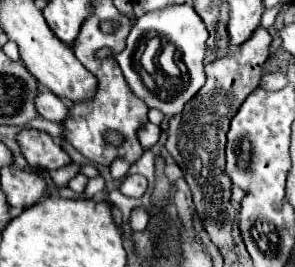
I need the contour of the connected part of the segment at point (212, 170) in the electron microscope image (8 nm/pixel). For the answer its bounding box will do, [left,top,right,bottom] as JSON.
[166,27,272,251]

